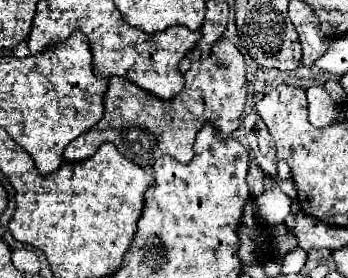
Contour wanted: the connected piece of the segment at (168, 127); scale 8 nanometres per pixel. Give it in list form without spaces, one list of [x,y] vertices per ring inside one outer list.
[[[218,40],[206,60],[192,62],[184,58],[180,70],[186,84],[172,100],[160,100],[120,76],[110,78],[104,94],[104,118],[86,134],[72,140],[64,150],[64,158],[70,162],[86,160],[96,154],[100,144],[112,142],[120,154],[148,170],[162,156],[190,162],[196,132],[204,124],[214,126],[220,138],[230,138],[238,130],[246,106],[246,62],[240,50],[228,40]]]

